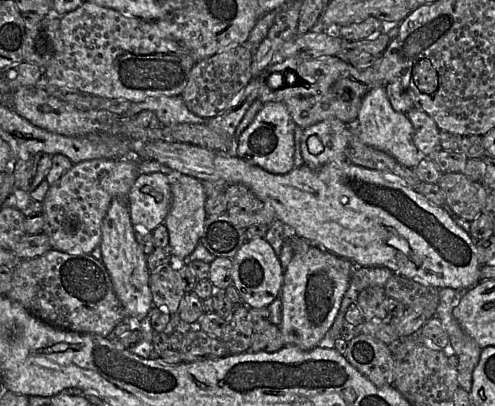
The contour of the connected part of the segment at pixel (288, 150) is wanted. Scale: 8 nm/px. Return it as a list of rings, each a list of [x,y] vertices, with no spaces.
[[[282,102],[263,105],[253,121],[238,138],[237,155],[246,162],[273,174],[287,174],[294,168],[296,124]]]

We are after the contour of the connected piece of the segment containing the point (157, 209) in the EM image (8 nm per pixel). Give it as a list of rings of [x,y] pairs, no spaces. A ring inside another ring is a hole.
[[[160,172],[139,174],[127,196],[135,231],[146,229],[153,232],[164,223],[171,200],[171,182],[167,175]]]

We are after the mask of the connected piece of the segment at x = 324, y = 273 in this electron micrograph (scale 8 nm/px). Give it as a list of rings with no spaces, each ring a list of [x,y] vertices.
[[[313,247],[305,255],[295,255],[284,271],[281,288],[282,321],[279,325],[286,345],[295,345],[302,350],[318,346],[332,327],[338,314],[340,304],[347,291],[352,276],[352,264],[349,260]]]

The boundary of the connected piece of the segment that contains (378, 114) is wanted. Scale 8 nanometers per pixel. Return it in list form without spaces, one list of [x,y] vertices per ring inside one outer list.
[[[377,86],[364,96],[355,122],[355,131],[364,144],[390,154],[408,168],[414,168],[425,158],[413,142],[414,128],[411,121],[405,113],[393,109],[384,86]]]

